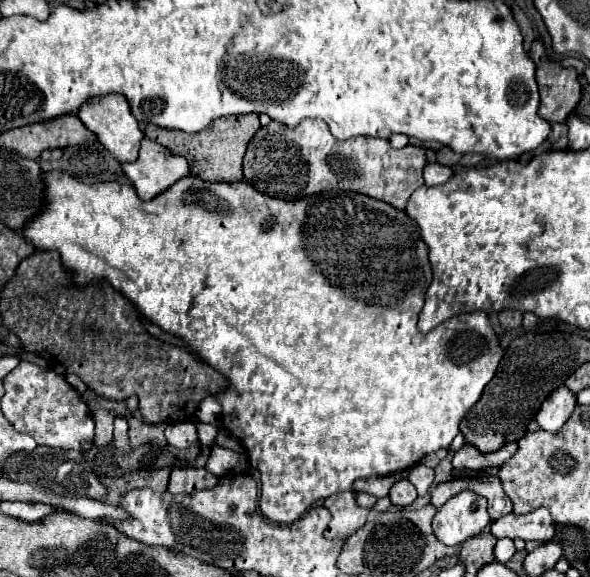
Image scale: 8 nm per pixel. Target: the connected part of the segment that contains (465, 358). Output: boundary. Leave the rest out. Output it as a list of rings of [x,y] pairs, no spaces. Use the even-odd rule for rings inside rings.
[[[48,171],[44,175],[46,179],[46,205],[44,205],[44,211],[34,217],[30,221],[30,225],[24,227],[22,235],[36,247],[36,249],[46,249],[46,251],[58,251],[62,261],[66,263],[66,267],[70,267],[74,271],[74,281],[78,283],[90,283],[92,279],[106,279],[114,289],[122,291],[144,315],[146,319],[150,319],[152,323],[156,323],[158,327],[162,327],[166,333],[172,333],[180,339],[184,339],[194,351],[198,351],[198,355],[202,359],[206,359],[216,371],[220,371],[228,381],[230,381],[230,387],[216,395],[218,403],[222,403],[224,407],[224,415],[220,417],[220,423],[222,423],[222,429],[226,429],[230,435],[234,435],[236,439],[240,439],[246,447],[246,455],[248,455],[248,461],[254,469],[260,471],[260,479],[262,479],[262,489],[260,489],[260,511],[264,517],[268,517],[270,521],[274,523],[282,523],[282,525],[290,525],[294,523],[296,519],[300,519],[316,499],[326,499],[338,491],[350,491],[352,489],[352,483],[356,479],[366,479],[370,475],[392,475],[396,471],[402,471],[402,469],[408,469],[412,465],[416,465],[422,457],[442,449],[442,447],[448,447],[450,441],[460,433],[458,425],[460,425],[460,419],[470,411],[470,407],[480,399],[486,383],[494,377],[496,369],[498,369],[498,363],[504,355],[504,349],[500,347],[500,339],[498,335],[494,333],[494,327],[488,319],[486,313],[482,311],[474,311],[474,313],[462,313],[462,315],[454,315],[452,319],[444,321],[442,325],[434,327],[430,333],[422,335],[418,331],[418,315],[422,311],[422,305],[424,305],[424,297],[426,297],[426,289],[432,281],[432,275],[430,275],[430,259],[428,259],[428,249],[426,249],[426,243],[422,241],[420,233],[418,233],[418,225],[414,225],[410,221],[410,217],[404,213],[404,211],[398,211],[394,209],[390,203],[386,201],[378,201],[378,199],[372,199],[368,195],[358,195],[358,193],[352,193],[352,191],[324,191],[324,193],[318,193],[318,195],[312,195],[312,197],[304,197],[304,199],[298,199],[298,201],[282,201],[282,199],[274,199],[274,197],[266,197],[264,193],[256,193],[256,189],[248,183],[248,181],[232,181],[232,183],[226,183],[226,181],[204,181],[200,177],[194,177],[194,175],[186,175],[182,177],[180,181],[176,181],[176,185],[172,185],[170,189],[166,189],[164,193],[160,193],[158,197],[150,199],[150,201],[142,201],[138,195],[136,195],[136,189],[132,185],[120,185],[116,181],[108,181],[108,183],[98,183],[98,185],[86,185],[86,183],[80,183],[76,181],[74,177],[70,177],[68,173],[64,171]]]

